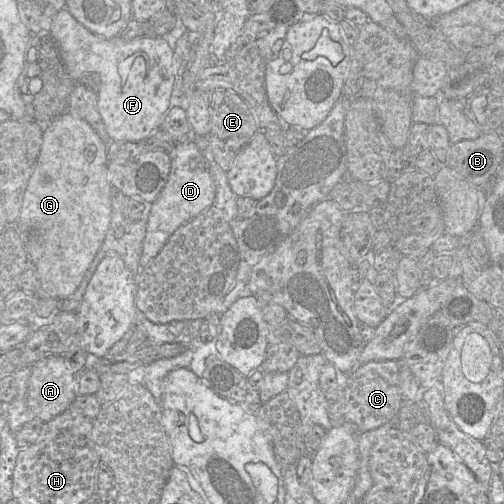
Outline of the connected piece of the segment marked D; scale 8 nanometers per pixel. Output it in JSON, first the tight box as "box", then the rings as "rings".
{"box":[140,139,215,269],"rings":[[[189,139],[178,142],[171,155],[171,169],[166,185],[151,206],[146,237],[140,259],[141,269],[147,267],[161,252],[173,233],[182,225],[213,205],[215,186],[208,165],[198,147]]]}

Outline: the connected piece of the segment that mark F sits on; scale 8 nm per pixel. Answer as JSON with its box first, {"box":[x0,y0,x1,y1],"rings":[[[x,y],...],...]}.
{"box":[50,9,176,142],"rings":[[[61,9],[55,15],[50,35],[54,39],[60,57],[69,77],[79,83],[79,79],[90,72],[97,72],[101,76],[101,87],[97,93],[98,111],[105,125],[111,142],[143,142],[161,125],[173,103],[173,89],[176,77],[174,75],[174,51],[163,37],[143,37],[126,41],[120,36],[105,39],[95,35],[78,22],[66,9]]]}

